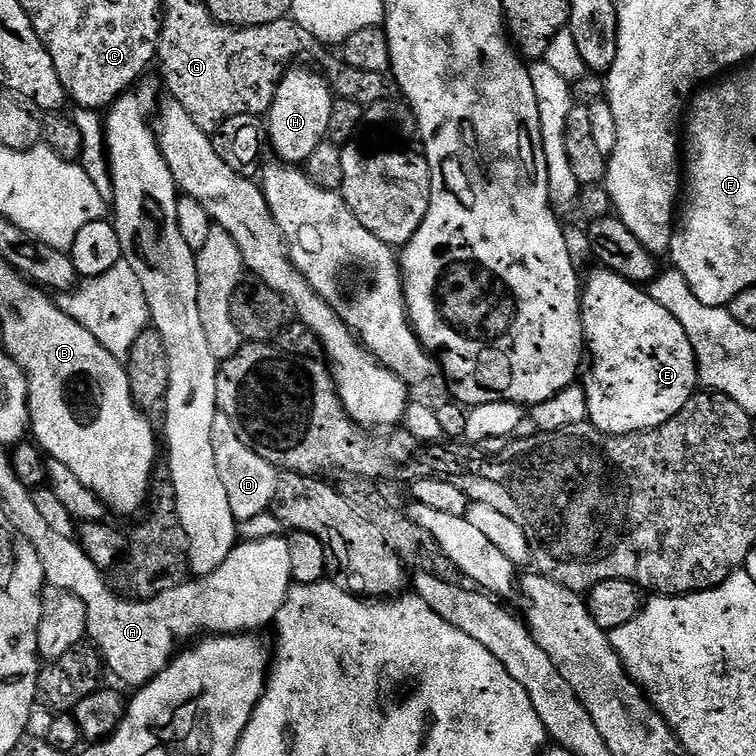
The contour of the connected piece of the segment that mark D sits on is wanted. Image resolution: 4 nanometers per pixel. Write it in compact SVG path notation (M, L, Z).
M217 411L214 426L210 430L210 442L214 446L214 462L218 466L218 478L222 478L222 486L226 489L226 498L230 501L230 510L234 510L234 518L238 522L252 520L267 513L272 506L274 486L278 475L266 458L254 454L246 442L240 440L238 430L234 430L234 422L222 411Z

